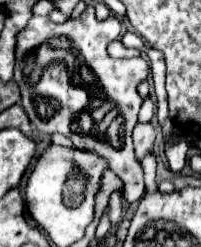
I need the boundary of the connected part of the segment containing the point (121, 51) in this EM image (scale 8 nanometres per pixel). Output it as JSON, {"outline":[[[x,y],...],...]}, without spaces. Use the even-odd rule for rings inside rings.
{"outline":[[[114,40],[112,44],[109,44],[108,52],[110,52],[114,58],[132,58],[140,56],[139,50],[125,47],[120,40]]]}

